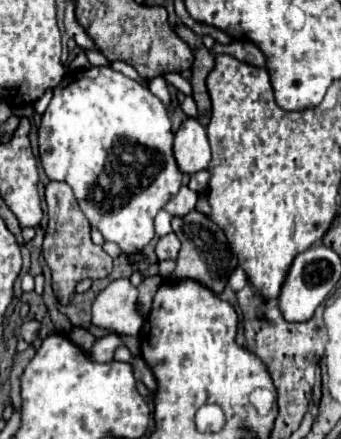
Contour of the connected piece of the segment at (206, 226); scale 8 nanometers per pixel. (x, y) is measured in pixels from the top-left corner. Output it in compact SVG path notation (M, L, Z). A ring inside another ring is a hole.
M198 211L188 213L184 219L174 217L172 227L176 229L175 233L181 242L176 269L174 269L172 277L174 279L196 279L200 285L204 285L210 291L214 291L216 295L220 295L228 283L228 277L238 267L238 259L232 255L226 235L214 223L214 237L212 237L212 221ZM182 227L184 227L184 233L180 230Z

